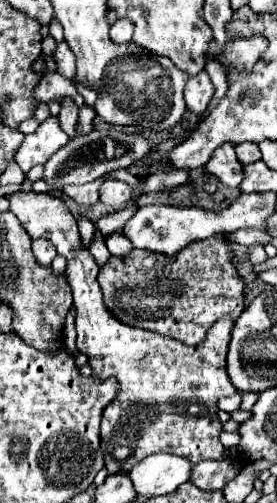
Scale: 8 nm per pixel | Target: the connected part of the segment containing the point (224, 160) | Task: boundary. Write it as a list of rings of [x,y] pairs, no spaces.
[[[222,145],[220,149],[216,149],[216,153],[212,155],[212,159],[206,165],[206,171],[210,175],[218,177],[228,187],[240,187],[240,183],[244,179],[244,169],[242,169],[232,145]]]

